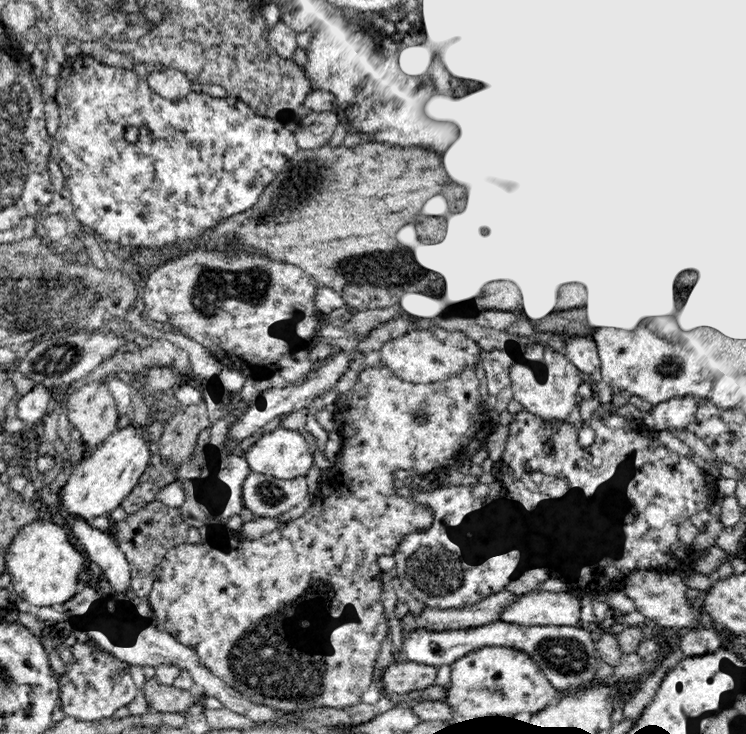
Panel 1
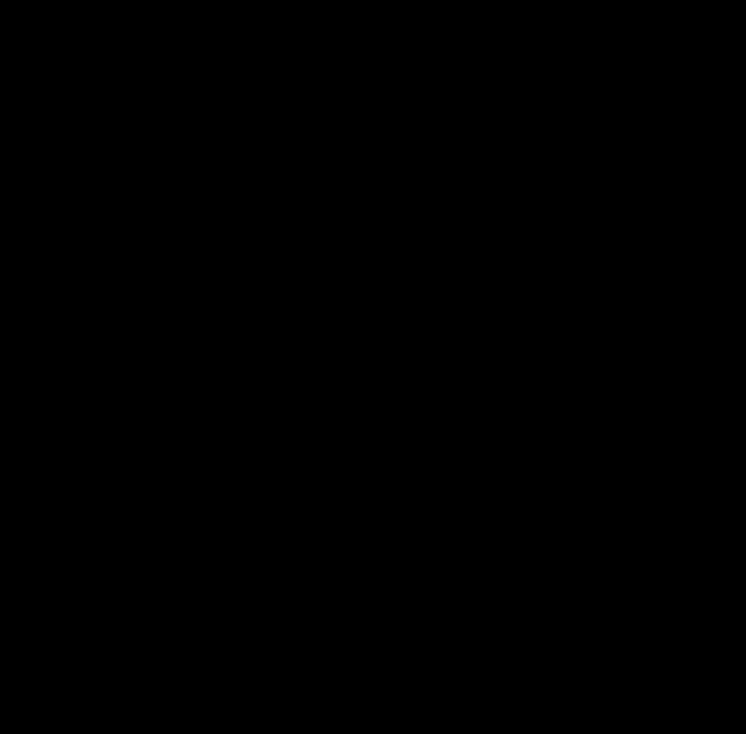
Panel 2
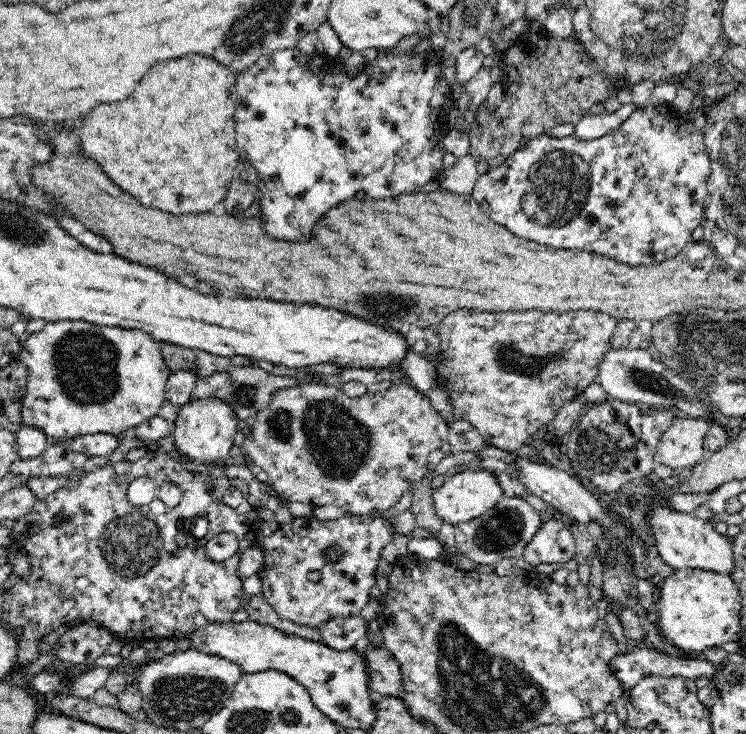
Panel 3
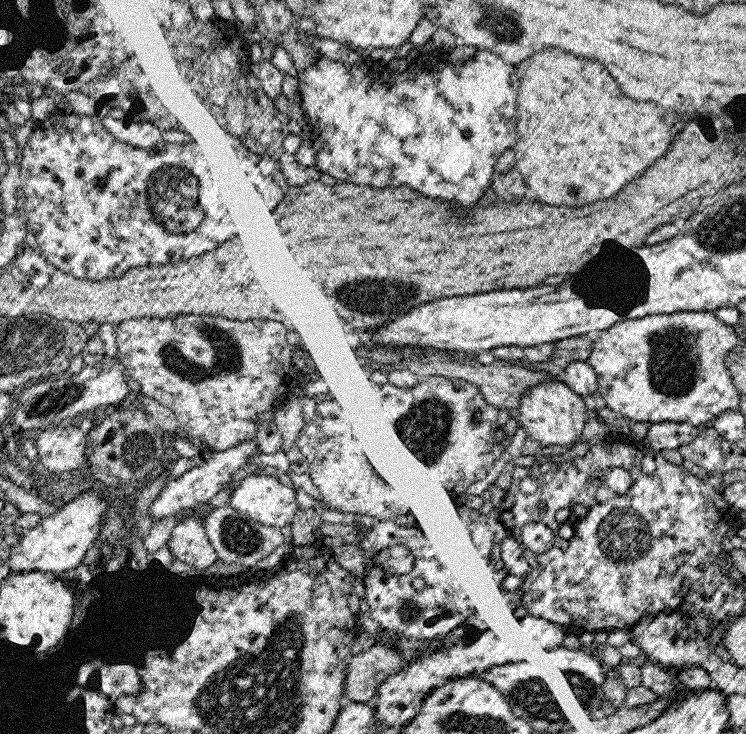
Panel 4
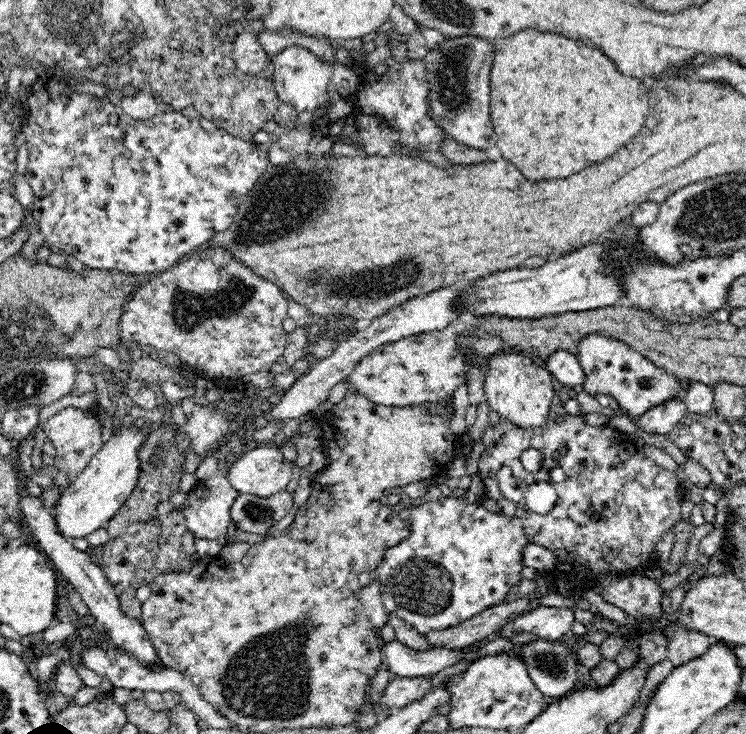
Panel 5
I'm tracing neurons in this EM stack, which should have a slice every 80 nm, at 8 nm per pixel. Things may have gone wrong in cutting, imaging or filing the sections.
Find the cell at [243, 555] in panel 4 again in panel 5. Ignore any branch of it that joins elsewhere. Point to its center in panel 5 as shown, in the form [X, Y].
[256, 515]

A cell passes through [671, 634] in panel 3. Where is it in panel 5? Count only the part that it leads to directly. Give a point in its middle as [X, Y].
[22, 588]

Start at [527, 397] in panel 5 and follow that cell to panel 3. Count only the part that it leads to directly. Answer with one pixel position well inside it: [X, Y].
[204, 430]

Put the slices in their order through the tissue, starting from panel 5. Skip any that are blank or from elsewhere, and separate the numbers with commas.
5, 1, 4, 3

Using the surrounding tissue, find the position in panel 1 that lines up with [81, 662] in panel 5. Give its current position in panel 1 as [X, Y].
[95, 637]

